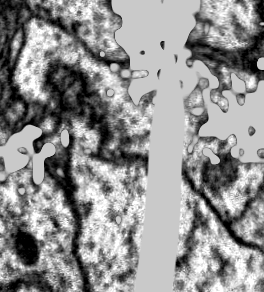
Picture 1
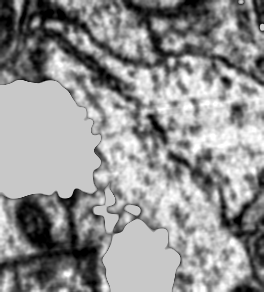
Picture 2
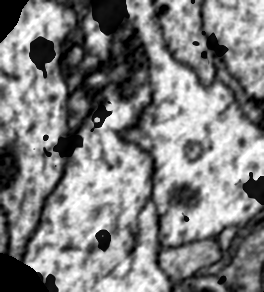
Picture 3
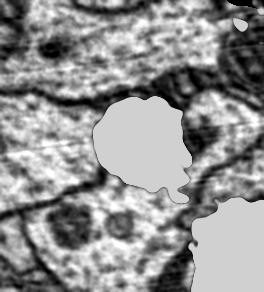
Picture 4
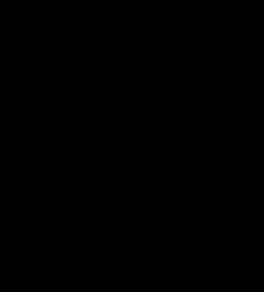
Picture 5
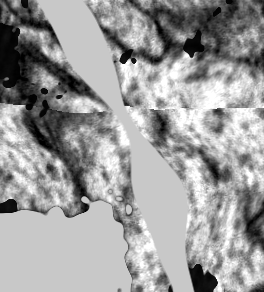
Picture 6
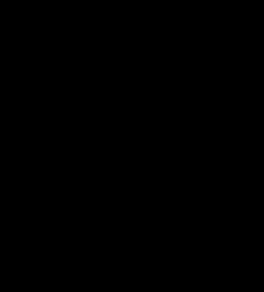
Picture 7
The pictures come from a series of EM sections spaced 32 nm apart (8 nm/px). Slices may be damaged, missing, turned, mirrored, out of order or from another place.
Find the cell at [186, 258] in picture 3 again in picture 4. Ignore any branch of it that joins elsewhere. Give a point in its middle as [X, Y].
[6, 239]

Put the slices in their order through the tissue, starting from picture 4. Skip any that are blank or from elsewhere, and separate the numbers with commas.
4, 1, 3, 6, 2

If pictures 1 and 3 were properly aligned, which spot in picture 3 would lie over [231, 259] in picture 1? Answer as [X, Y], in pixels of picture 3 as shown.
[137, 271]

